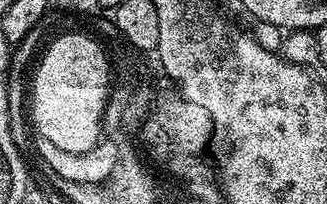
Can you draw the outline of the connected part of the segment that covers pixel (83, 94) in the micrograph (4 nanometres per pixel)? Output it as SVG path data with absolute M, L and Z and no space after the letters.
M62 34L46 50L46 55L38 62L38 71L34 74L34 126L38 129L36 132L38 138L52 140L56 148L64 148L64 152L88 152L100 140L103 133L102 119L106 108L107 98L110 95L112 81L110 81L110 72L112 73L111 63L108 61L107 51L94 38L89 38L86 34Z

